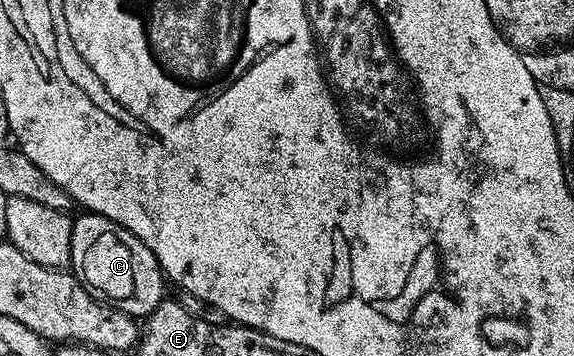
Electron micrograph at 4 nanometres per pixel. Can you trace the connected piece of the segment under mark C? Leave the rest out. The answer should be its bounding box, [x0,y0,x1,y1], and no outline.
[70,211,166,318]

